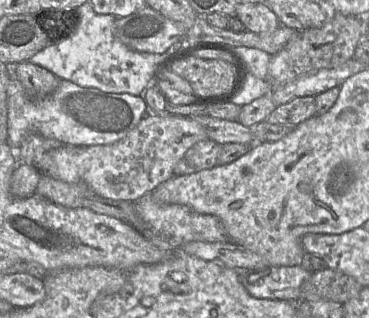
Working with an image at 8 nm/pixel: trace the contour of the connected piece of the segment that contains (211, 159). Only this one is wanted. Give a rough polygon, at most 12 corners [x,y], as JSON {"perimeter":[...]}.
{"perimeter":[[205,139],[188,149],[173,176],[217,165],[220,144]]}

